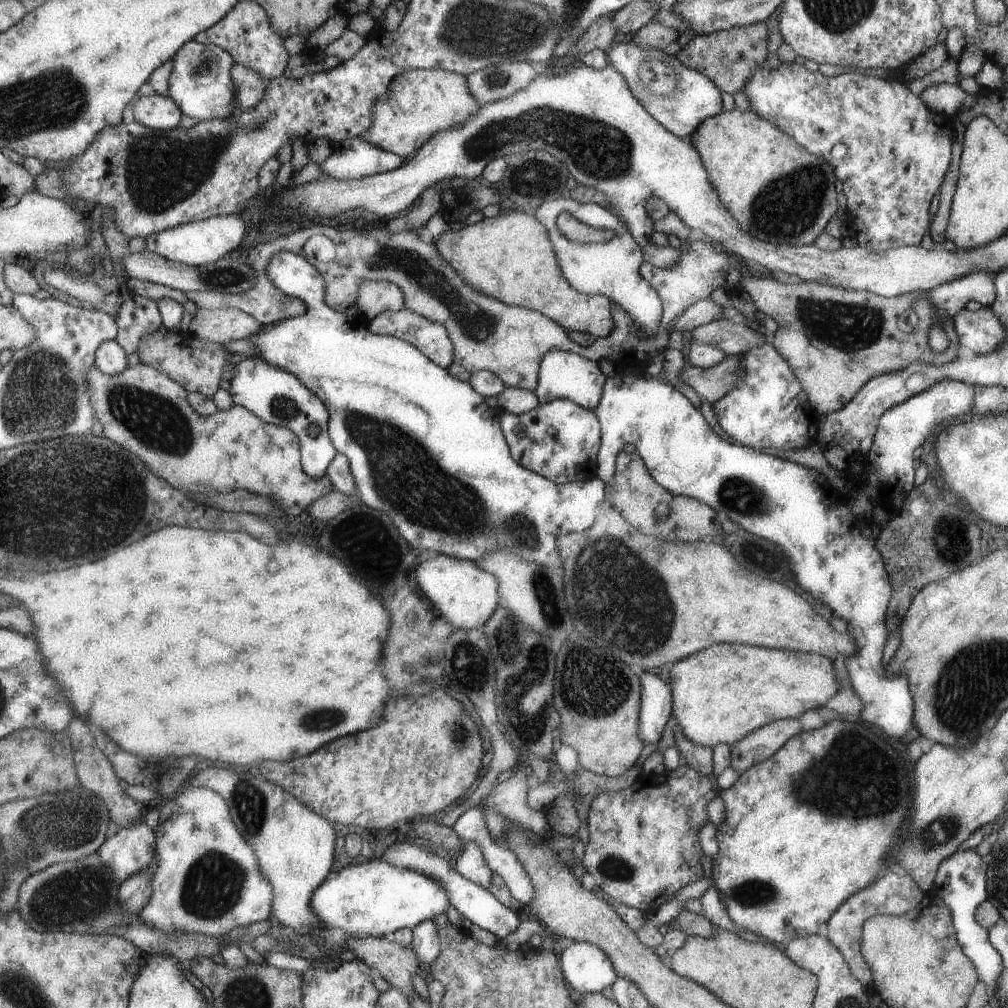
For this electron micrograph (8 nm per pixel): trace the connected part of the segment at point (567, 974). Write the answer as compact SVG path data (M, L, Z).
M574 941L560 954L564 982L574 998L601 992L616 981L612 962L592 943Z

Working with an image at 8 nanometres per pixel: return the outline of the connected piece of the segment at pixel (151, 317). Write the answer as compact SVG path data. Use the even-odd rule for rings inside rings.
M133 293L121 304L115 320L118 326L116 342L125 348L127 355L138 353L143 334L153 334L162 328L160 300Z

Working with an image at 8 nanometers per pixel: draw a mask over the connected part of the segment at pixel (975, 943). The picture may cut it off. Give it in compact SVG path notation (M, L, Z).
M955 850L940 863L940 867L936 871L936 878L933 880L933 890L951 912L957 942L964 955L976 967L977 978L981 980L979 983L983 985L987 1000L991 1000L995 996L998 978L1001 974L1001 957L989 943L987 928L981 926L976 920L977 906L988 898L988 863L987 858L981 858L973 850Z

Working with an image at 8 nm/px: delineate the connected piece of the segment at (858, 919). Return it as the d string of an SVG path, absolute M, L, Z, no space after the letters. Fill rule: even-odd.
M890 872L881 876L879 880L873 880L873 884L865 886L853 897L850 897L840 909L836 911L827 921L827 937L829 943L844 956L848 962L849 970L857 980L863 980L865 984L871 983L872 971L865 963L864 956L861 955L861 938L863 937L863 926L869 918L877 915L901 916L907 914L909 910L915 909L924 899L923 892L910 876L897 876Z

